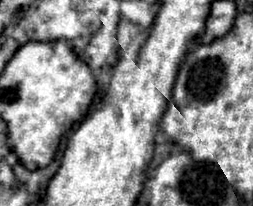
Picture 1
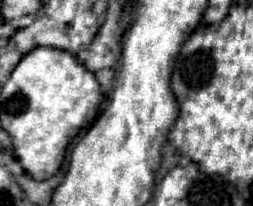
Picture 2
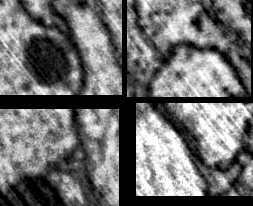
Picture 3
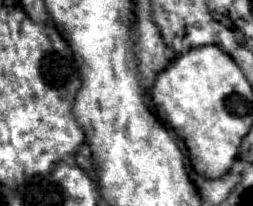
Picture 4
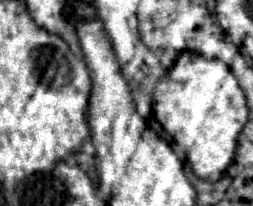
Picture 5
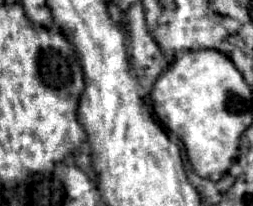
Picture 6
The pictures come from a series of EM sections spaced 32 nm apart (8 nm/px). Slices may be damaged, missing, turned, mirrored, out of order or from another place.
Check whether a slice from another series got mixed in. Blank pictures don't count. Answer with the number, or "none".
none

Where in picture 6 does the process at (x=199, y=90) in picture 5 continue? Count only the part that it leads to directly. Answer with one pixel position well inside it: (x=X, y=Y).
(x=201, y=97)

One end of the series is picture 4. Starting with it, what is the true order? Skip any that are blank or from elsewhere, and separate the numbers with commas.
4, 2, 6, 1, 3, 5

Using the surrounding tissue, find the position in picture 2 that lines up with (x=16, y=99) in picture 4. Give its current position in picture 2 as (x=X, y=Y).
(x=236, y=99)

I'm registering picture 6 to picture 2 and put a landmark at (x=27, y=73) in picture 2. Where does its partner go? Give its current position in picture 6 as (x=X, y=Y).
(x=225, y=73)

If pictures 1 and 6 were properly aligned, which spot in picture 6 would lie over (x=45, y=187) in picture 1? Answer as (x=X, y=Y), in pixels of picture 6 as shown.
(x=201, y=198)

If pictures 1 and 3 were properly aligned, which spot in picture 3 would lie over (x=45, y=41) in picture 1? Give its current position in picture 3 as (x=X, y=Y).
(x=198, y=46)

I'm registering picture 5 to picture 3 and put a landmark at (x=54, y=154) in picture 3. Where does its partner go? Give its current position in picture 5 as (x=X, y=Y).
(x=62, y=148)

